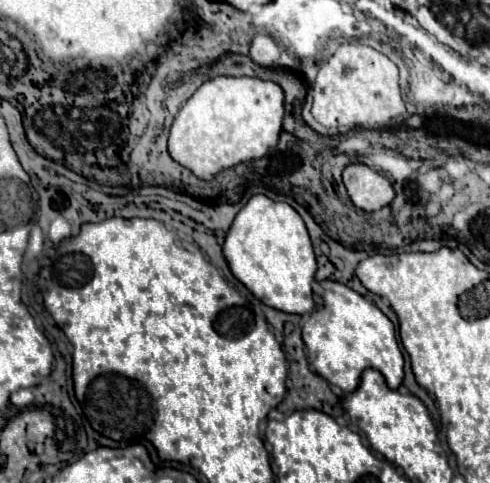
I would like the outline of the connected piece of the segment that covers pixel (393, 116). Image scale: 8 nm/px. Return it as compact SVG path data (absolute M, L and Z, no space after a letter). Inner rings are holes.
M340 45L334 55L320 65L316 79L310 83L312 115L324 127L362 127L384 129L404 119L404 101L398 87L398 67L382 53L366 45Z

